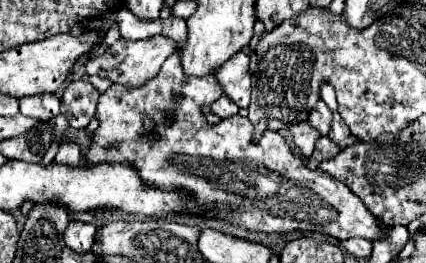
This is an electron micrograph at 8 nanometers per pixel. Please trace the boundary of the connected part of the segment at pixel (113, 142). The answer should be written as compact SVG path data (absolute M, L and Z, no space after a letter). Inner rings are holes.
M172 53L160 73L140 89L112 85L100 95L96 111L100 127L84 155L84 165L130 163L144 185L162 191L182 189L216 219L252 231L320 231L340 241L350 237L380 241L388 237L386 227L380 225L360 197L328 173L308 169L278 131L264 131L258 139L250 119L240 115L210 125L201 108L222 94L212 73L186 77L180 53ZM176 93L184 95L182 103L174 101ZM166 111L172 111L174 117L168 117ZM144 119L150 119L154 127L146 129Z

